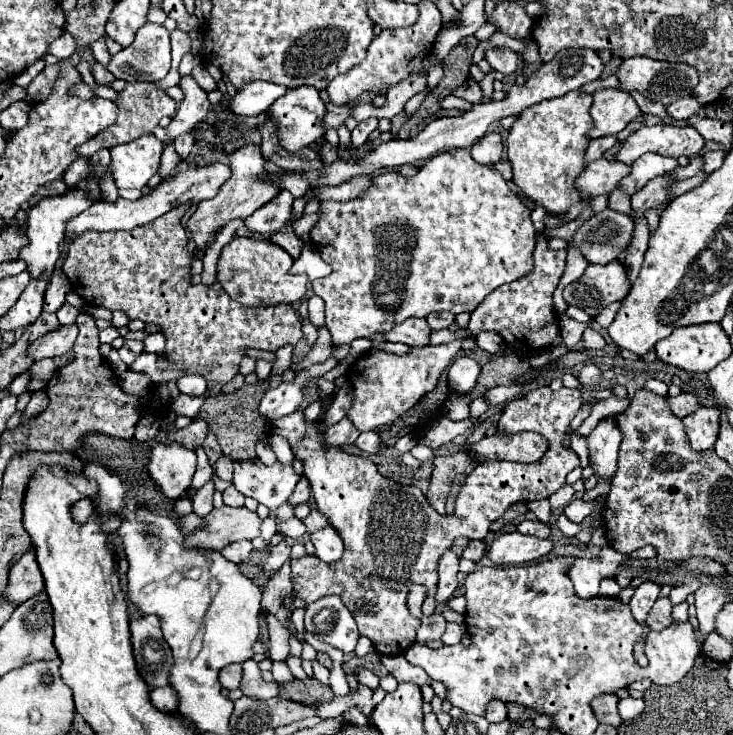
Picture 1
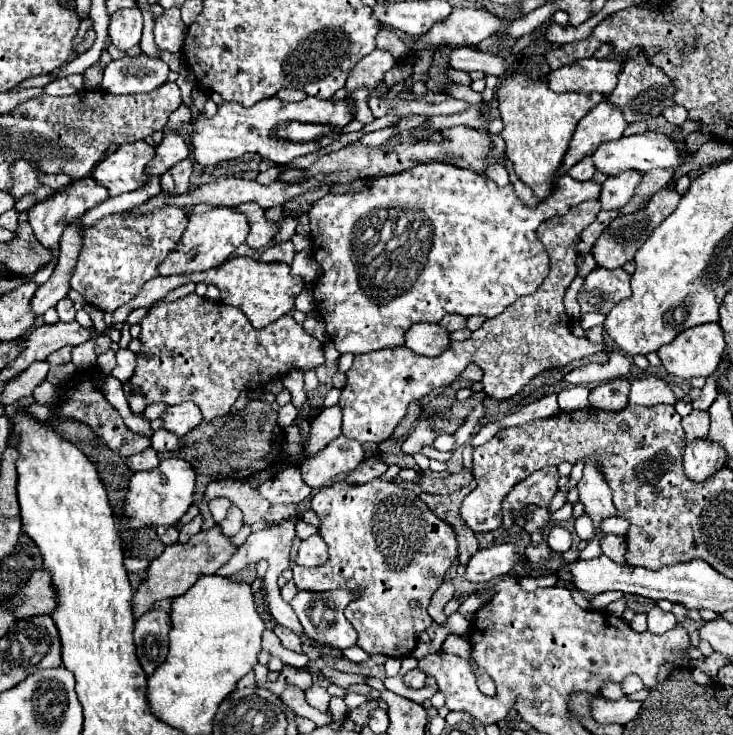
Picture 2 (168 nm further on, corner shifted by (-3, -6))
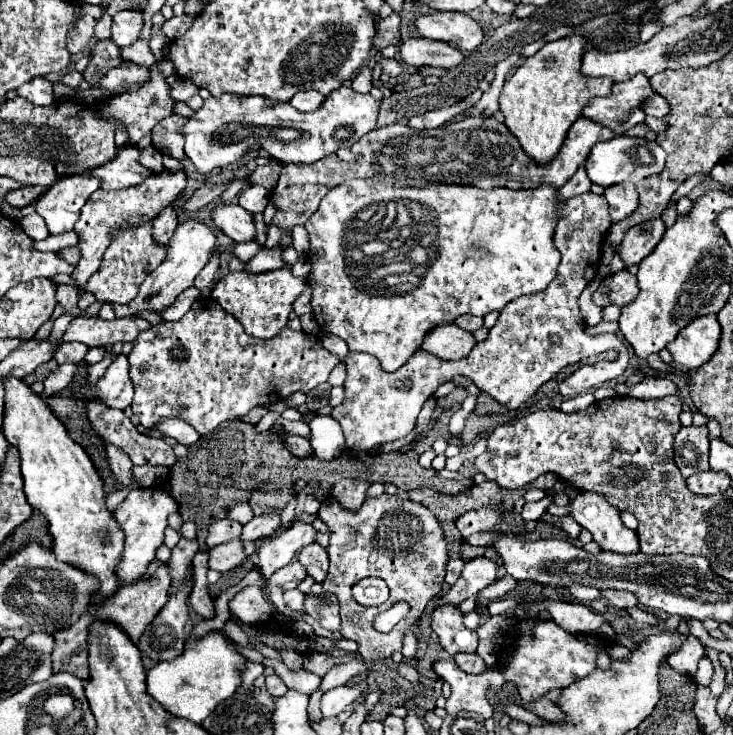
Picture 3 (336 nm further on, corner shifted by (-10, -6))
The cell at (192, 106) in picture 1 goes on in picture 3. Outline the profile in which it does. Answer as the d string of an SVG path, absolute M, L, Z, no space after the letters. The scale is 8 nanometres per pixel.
M163 168L159 174L151 174L149 178L143 180L139 186L123 188L123 190L97 190L91 194L87 204L81 208L81 216L75 224L75 232L79 236L79 250L81 250L81 260L77 262L71 278L75 280L75 286L81 288L87 284L87 280L93 276L93 272L99 268L103 252L107 250L111 242L111 228L119 224L119 220L143 220L143 216L157 216L171 200L175 200L187 186L187 174L185 170L171 172Z

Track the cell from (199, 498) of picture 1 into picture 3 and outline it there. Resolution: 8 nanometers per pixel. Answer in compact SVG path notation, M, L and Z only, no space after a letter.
M181 538L179 544L173 548L173 556L169 560L169 566L171 566L171 576L173 576L173 590L171 590L171 598L169 602L161 608L161 612L155 616L155 620L147 626L147 630L143 632L143 636L139 638L137 642L137 648L149 656L151 660L157 660L157 662L163 662L163 660L173 660L177 658L181 652L183 652L183 642L185 642L185 622L189 618L189 612L187 612L187 598L189 598L189 592L191 592L191 586L193 586L193 580L187 578L187 568L191 566L191 560L195 556L195 552L199 550L199 542L193 538L193 540L187 540L187 538Z

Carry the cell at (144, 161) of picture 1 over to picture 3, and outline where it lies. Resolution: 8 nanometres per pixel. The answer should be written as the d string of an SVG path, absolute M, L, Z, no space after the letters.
M125 146L117 152L115 160L95 168L91 174L101 180L103 190L121 190L141 184L151 174L151 170L139 162L139 156L141 150L137 146Z

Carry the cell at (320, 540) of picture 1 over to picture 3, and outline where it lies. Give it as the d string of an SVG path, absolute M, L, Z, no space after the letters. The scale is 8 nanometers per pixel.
M317 542L305 546L299 552L299 562L307 568L307 574L315 580L315 582L323 582L327 576L327 568L329 568L329 554L323 546L319 546Z

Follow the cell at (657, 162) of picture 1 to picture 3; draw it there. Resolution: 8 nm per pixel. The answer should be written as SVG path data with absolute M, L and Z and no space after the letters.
M613 184L611 188L605 188L605 198L609 202L609 214L615 222L629 216L639 204L635 184Z

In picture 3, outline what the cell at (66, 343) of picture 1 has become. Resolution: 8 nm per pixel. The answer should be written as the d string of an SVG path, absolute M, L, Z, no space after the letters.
M63 342L59 348L57 348L57 352L55 352L55 360L59 362L59 364L79 364L83 358L85 358L85 354L87 354L87 346L85 344L79 344L79 342Z

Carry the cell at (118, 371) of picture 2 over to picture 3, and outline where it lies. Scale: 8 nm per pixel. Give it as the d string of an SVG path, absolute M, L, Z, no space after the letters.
M119 354L107 368L105 376L97 382L95 398L103 400L111 408L121 408L121 410L125 410L131 404L133 384L129 378L129 364L125 354Z

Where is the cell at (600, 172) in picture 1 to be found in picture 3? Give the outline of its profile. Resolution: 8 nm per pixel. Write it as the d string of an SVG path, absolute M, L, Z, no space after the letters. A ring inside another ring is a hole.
M351 180L347 184L341 184L333 188L319 204L319 210L307 220L305 228L309 230L311 236L311 248L309 248L309 262L311 262L311 272L307 276L307 282L313 288L311 296L311 306L313 306L313 316L321 330L337 334L349 344L349 350L353 352L367 352L373 354L385 372L395 372L401 368L419 348L423 342L423 336L427 330L439 326L439 324L449 324L461 314L473 314L473 316L485 316L493 310L501 310L505 304L519 296L529 296L545 290L551 280L557 274L559 266L559 252L553 244L553 234L555 226L561 216L561 204L565 200L559 198L559 188L543 184L539 188L519 188L519 190L509 190L509 188L491 188L491 190L481 190L475 186L463 186L463 184L427 184L421 188L413 186L397 186L391 182L381 182L381 180ZM391 240L399 240L399 246L403 246L403 252L391 252Z

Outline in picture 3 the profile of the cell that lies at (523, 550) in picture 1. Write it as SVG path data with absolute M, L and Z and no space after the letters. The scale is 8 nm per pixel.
M485 556L467 560L467 564L461 572L461 578L443 596L443 602L457 606L463 600L467 600L469 596L479 594L483 588L487 588L489 584L493 584L497 580L497 572L499 572L499 564Z

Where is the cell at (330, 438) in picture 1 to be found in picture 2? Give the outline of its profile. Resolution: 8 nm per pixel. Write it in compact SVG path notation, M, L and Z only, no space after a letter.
M346 436L336 438L330 446L326 446L318 456L304 460L300 466L302 480L312 490L324 488L328 480L336 478L338 474L352 472L364 458L364 450L356 440Z

